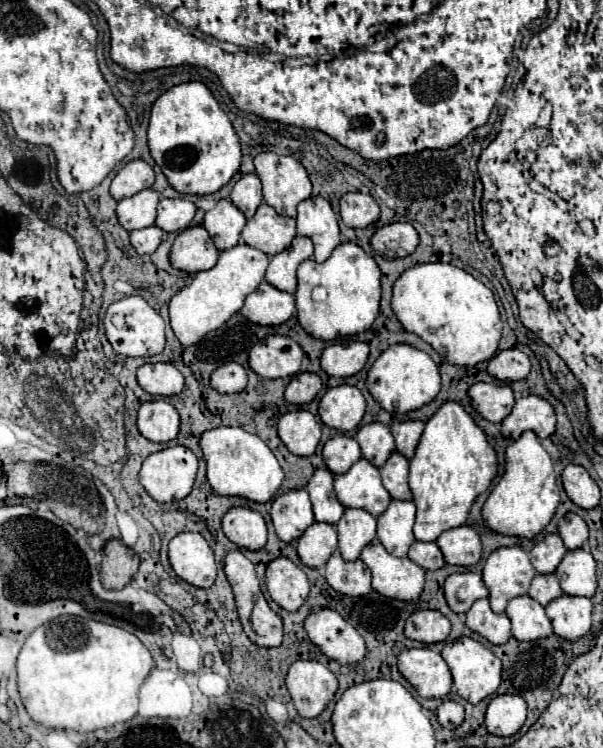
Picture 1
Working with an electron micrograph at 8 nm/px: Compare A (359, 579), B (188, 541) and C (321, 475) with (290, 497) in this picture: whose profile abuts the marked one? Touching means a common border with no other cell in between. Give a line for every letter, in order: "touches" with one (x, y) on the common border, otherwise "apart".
A: apart
B: apart
C: touches (310, 503)

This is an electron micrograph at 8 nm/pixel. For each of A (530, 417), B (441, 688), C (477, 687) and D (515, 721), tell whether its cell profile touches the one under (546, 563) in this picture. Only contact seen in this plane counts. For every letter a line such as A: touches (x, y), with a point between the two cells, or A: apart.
A: apart
B: apart
C: apart
D: apart

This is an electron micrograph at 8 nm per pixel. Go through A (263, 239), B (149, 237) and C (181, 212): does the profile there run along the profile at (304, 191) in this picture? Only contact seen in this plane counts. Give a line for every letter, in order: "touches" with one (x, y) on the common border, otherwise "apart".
A: touches (278, 212)
B: apart
C: apart

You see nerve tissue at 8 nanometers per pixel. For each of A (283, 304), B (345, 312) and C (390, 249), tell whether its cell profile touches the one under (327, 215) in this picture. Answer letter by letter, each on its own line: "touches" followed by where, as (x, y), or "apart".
A: apart
B: touches (328, 256)
C: apart

